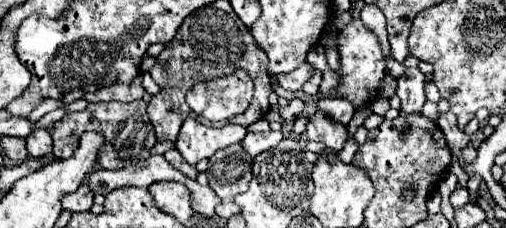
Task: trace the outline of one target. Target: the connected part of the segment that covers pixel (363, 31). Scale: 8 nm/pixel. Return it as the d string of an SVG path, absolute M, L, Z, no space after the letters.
M352 19L338 31L338 55L340 55L340 69L336 73L340 77L340 83L332 89L332 93L336 93L334 97L350 101L356 109L360 107L360 103L374 101L378 97L378 85L386 75L386 63L378 37L360 19Z

